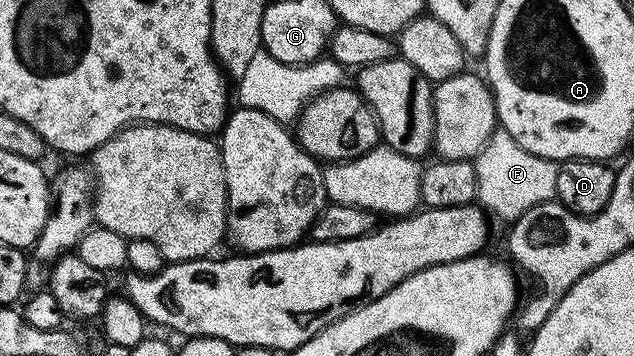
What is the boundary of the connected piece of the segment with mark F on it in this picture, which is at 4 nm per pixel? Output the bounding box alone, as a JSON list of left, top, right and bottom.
[472,128,558,224]

